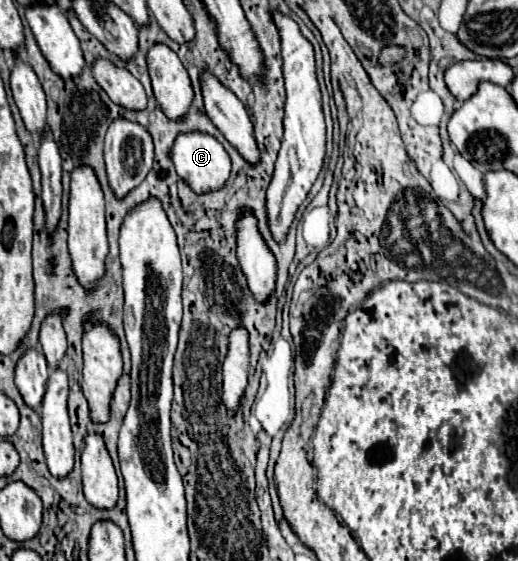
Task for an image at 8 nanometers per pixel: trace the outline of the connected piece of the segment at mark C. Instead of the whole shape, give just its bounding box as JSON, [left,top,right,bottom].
[172,135,230,193]

